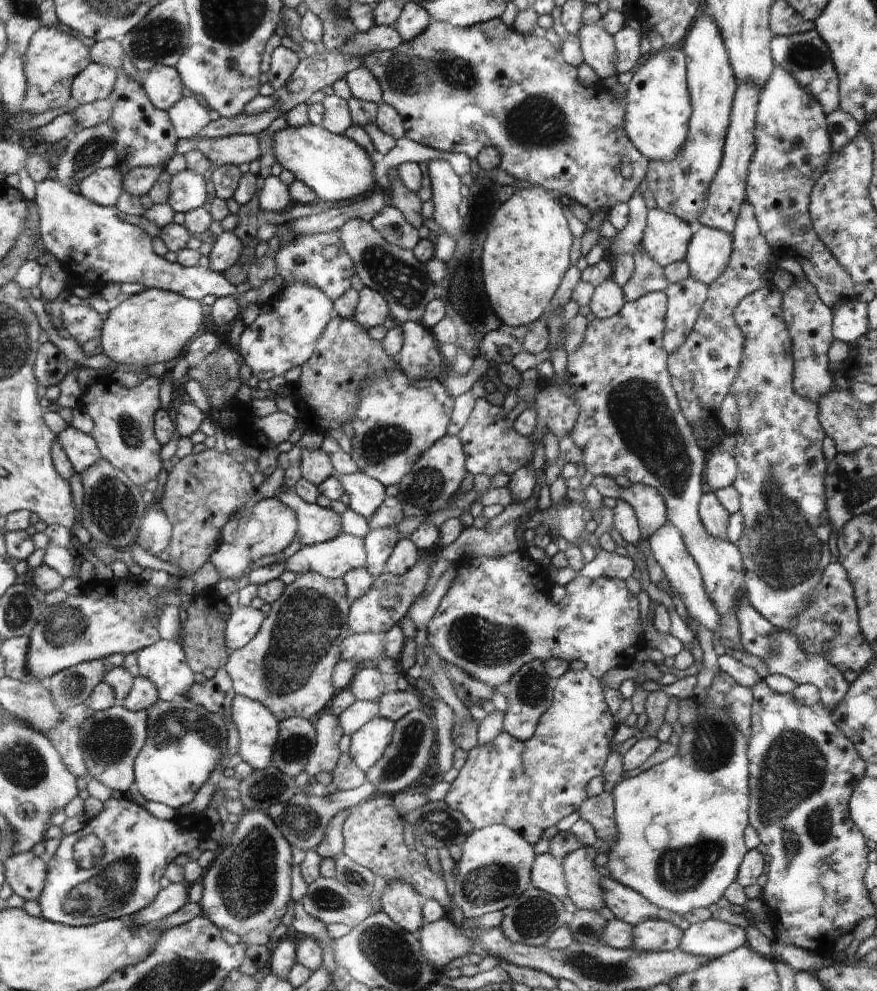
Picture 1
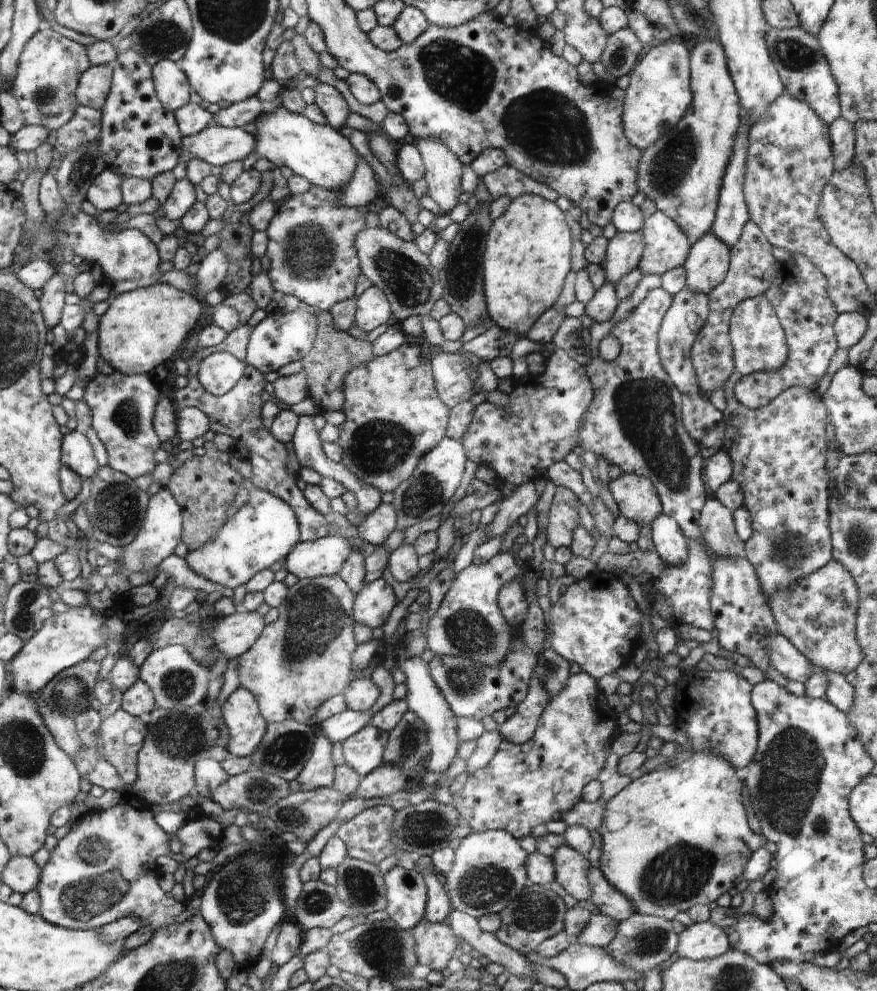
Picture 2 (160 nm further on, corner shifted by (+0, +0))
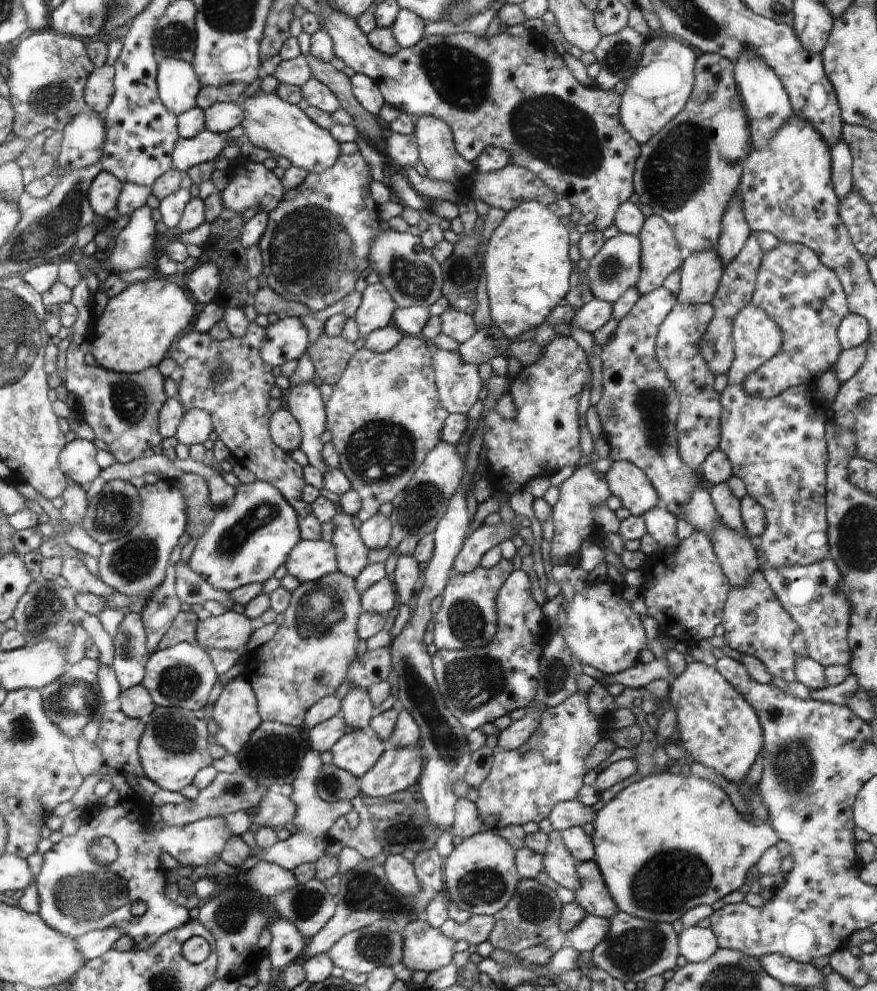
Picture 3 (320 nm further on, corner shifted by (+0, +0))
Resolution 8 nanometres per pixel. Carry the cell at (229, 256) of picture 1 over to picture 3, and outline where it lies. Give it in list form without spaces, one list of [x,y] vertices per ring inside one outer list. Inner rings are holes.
[[[208,262],[203,266],[193,268],[187,287],[192,296],[195,296],[198,304],[206,305],[218,296],[221,280],[220,268]]]

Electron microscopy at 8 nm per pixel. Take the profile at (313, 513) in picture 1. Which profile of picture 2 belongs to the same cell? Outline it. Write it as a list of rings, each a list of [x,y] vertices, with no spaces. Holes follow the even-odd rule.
[[[243,320],[243,323],[235,330],[227,334],[227,338],[221,344],[214,347],[202,348],[196,346],[192,356],[185,360],[185,364],[189,368],[188,384],[184,388],[178,389],[176,392],[176,404],[182,408],[195,407],[202,409],[203,412],[211,418],[212,432],[217,434],[230,435],[233,439],[234,446],[244,446],[250,452],[249,462],[252,465],[251,482],[258,489],[270,492],[273,496],[279,497],[280,500],[286,501],[292,509],[295,510],[296,517],[299,520],[301,540],[314,541],[324,536],[328,536],[332,530],[330,518],[324,516],[310,504],[308,500],[304,500],[302,492],[296,486],[298,476],[290,474],[286,470],[286,462],[288,462],[288,454],[282,441],[279,441],[274,434],[270,434],[262,420],[260,420],[260,408],[262,408],[262,392],[266,386],[265,376],[256,368],[247,365],[244,368],[244,375],[236,385],[226,394],[221,396],[210,395],[198,380],[199,365],[203,361],[203,356],[212,355],[216,352],[226,352],[232,354],[235,358],[241,358],[247,355],[248,340],[251,340],[253,328]],[[234,434],[240,434],[240,438],[235,440]]]

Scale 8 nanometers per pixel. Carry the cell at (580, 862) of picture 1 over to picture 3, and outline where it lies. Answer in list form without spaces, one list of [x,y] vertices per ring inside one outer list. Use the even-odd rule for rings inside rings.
[[[554,829],[548,838],[549,845],[543,854],[543,870],[560,886],[577,891],[582,887],[582,880],[577,872],[578,863],[563,840],[563,833]]]

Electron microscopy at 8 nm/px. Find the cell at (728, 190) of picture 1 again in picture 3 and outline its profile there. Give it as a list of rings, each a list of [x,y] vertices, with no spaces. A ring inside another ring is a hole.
[[[732,197],[727,205],[727,211],[722,217],[722,230],[715,251],[719,254],[724,268],[743,250],[751,236],[751,227],[746,224],[743,212],[742,197]]]

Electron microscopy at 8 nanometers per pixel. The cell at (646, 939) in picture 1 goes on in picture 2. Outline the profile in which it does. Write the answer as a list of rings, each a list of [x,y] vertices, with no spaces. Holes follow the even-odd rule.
[[[636,912],[630,919],[618,923],[616,936],[603,950],[610,953],[620,964],[635,969],[642,975],[650,970],[667,965],[669,959],[677,953],[679,935],[673,930],[673,922],[663,917],[644,915]]]

